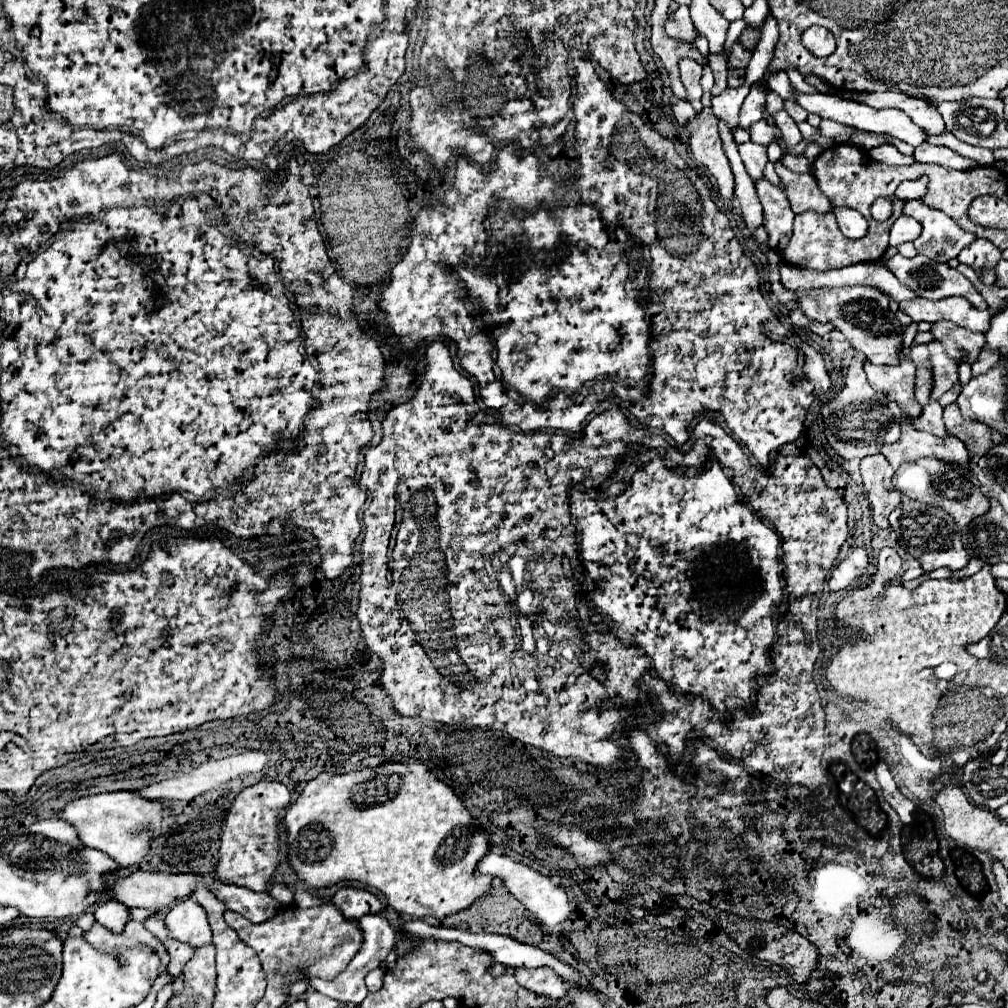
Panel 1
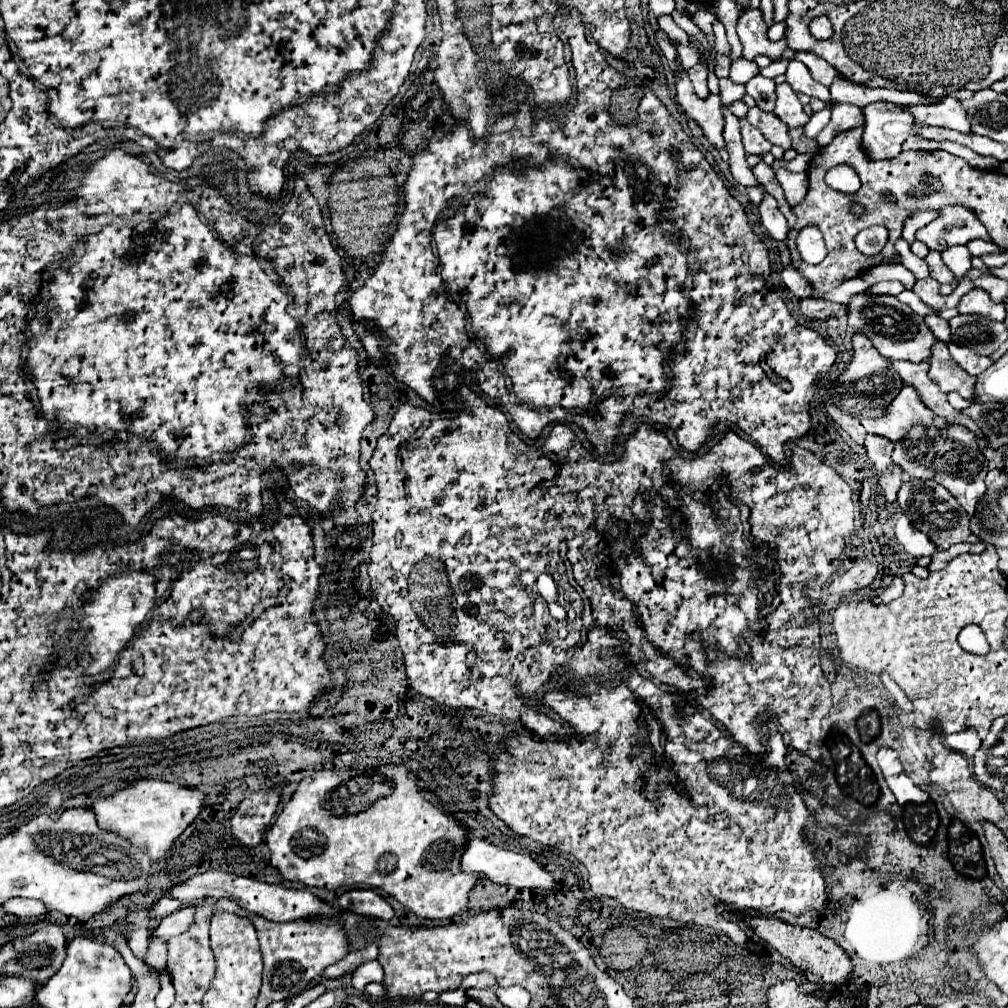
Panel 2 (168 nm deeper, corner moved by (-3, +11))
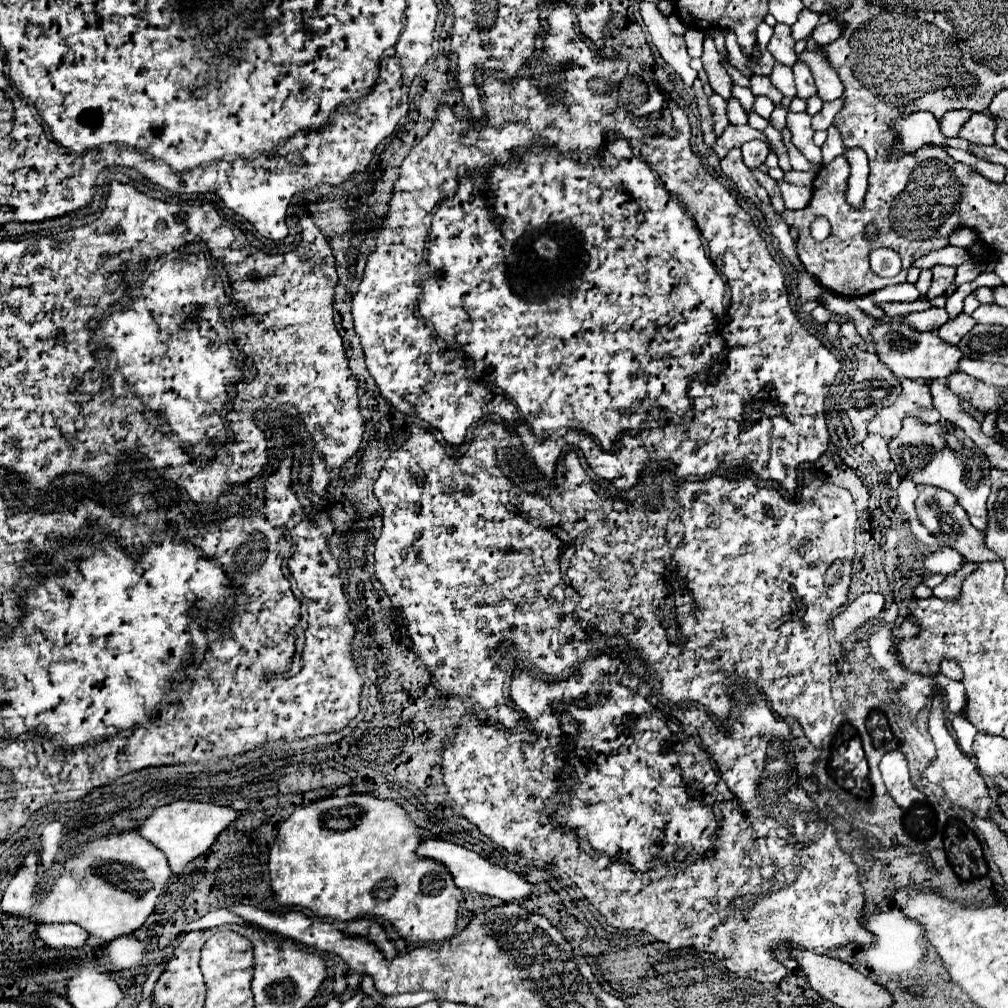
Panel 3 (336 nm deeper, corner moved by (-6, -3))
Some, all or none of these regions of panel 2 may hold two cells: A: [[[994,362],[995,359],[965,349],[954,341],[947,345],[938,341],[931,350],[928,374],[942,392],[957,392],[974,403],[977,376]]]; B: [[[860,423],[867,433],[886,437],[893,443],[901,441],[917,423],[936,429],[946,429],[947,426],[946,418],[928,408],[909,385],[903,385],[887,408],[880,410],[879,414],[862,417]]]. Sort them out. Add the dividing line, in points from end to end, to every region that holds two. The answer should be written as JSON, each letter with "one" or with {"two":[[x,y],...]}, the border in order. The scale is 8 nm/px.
{"A":{"two":[[947,345],[950,356],[968,373],[976,377]]},"B":"one"}

